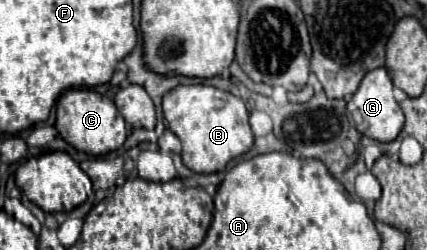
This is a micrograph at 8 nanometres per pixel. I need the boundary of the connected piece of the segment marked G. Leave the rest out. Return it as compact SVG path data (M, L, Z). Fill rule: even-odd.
M386 68L370 70L370 74L366 74L366 78L362 78L356 94L348 102L348 118L360 134L374 138L378 142L392 142L400 134L400 130L404 126L404 114L402 114L398 102L394 100L394 86L392 86L392 80L390 80Z

